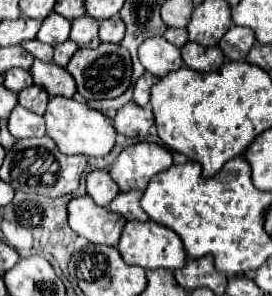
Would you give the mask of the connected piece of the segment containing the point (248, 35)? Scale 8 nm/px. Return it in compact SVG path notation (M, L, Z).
M234 25L220 41L220 49L222 53L230 59L230 61L242 61L246 59L248 51L252 49L252 45L256 43L254 31L246 29L246 27L238 27Z

